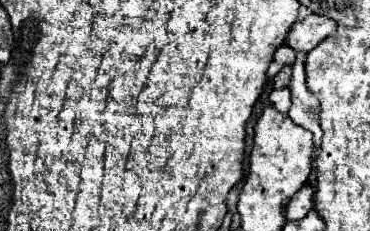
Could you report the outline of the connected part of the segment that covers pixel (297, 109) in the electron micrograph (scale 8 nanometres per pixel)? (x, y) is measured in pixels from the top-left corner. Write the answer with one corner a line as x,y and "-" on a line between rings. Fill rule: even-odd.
297,55
297,63
293,65
293,77
291,77
291,107
287,111
287,115
303,125
305,129
309,129
313,133
313,153
311,159
315,163
315,159
319,157
319,147
321,147
321,127
319,127
319,101
313,93
307,91
305,87
305,55

